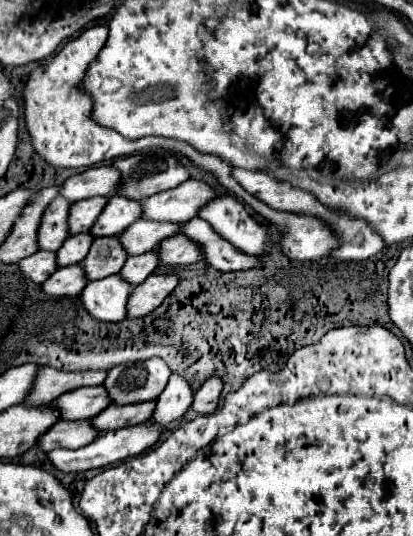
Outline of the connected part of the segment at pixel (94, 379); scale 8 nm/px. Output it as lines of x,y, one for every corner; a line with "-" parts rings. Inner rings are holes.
43,366
37,374
33,392
25,398
25,404
49,404
57,396
81,388
81,386
97,386
105,380
105,370
89,370
89,372
61,372
49,366

